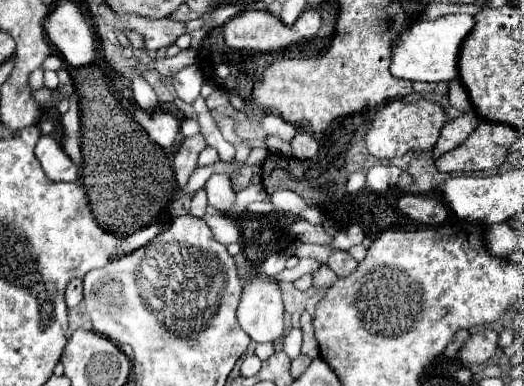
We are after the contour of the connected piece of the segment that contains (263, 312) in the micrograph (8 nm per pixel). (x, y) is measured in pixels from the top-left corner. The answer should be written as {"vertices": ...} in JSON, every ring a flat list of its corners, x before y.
{"vertices":[[253,277,243,283,243,299,237,309,241,329,257,343,277,343,285,337,283,303,279,283,271,277]]}

